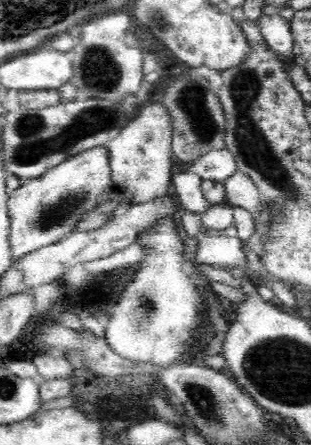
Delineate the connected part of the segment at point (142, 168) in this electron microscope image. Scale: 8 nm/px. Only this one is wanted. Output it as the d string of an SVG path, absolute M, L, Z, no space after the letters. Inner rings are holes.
M156 101L148 107L139 106L137 116L120 135L106 144L112 169L110 199L117 201L118 205L128 207L169 195L172 163L175 160L172 153L172 133L172 119L166 105Z

